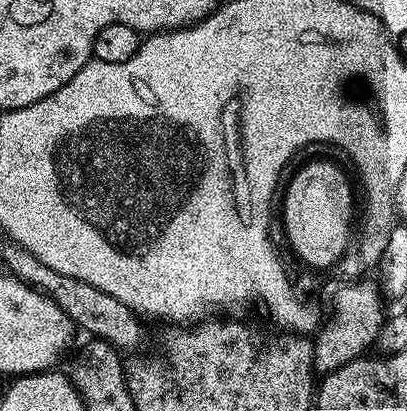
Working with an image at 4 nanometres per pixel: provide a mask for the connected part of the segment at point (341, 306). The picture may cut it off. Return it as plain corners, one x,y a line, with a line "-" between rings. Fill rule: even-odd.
359,278
342,283
338,294
331,297
332,317
324,324
324,329
314,336
312,346
312,366
317,373
336,372
352,360
359,360
368,347
380,339
380,327
386,319
385,305
375,279

